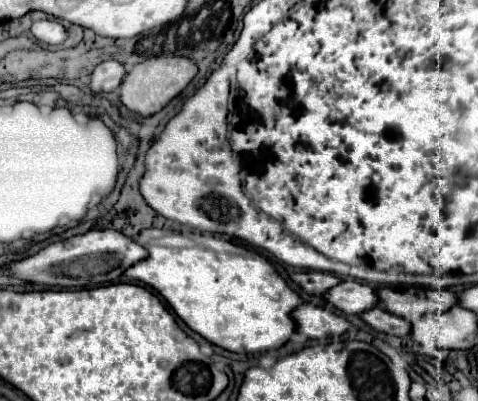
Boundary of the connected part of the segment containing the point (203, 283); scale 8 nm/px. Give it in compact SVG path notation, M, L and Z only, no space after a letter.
M146 229L140 233L138 243L148 249L150 257L138 265L132 265L126 275L154 287L192 331L234 353L278 349L292 337L296 331L292 313L304 301L288 287L268 259L246 251L242 245L236 249L230 241L204 235L200 235L196 241L198 245L190 249L150 243L162 235L166 233L160 229Z

